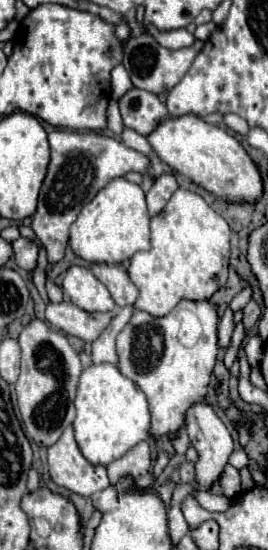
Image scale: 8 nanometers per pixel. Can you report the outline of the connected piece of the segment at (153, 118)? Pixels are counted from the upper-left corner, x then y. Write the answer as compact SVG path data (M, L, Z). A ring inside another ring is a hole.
M130 89L120 99L120 113L124 125L144 137L150 135L168 117L168 111L160 103L160 99L154 93L142 89Z

